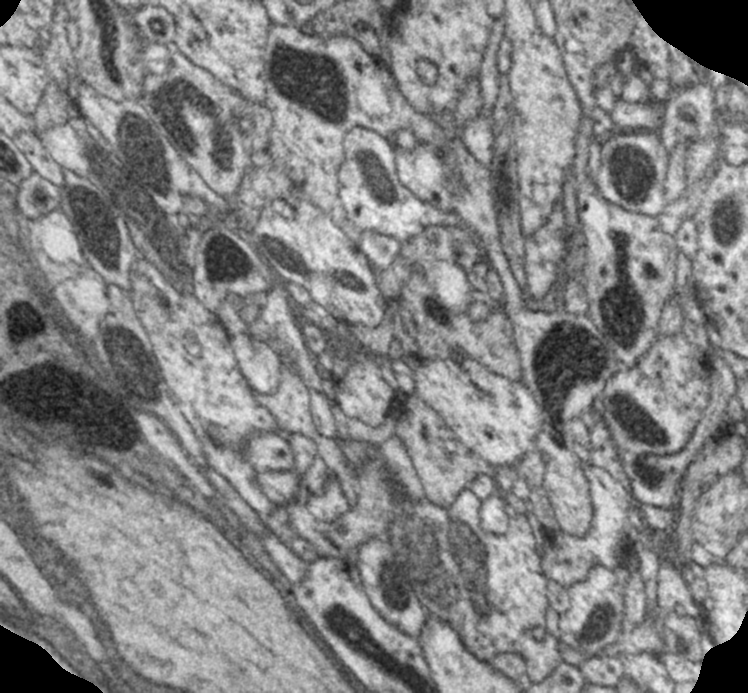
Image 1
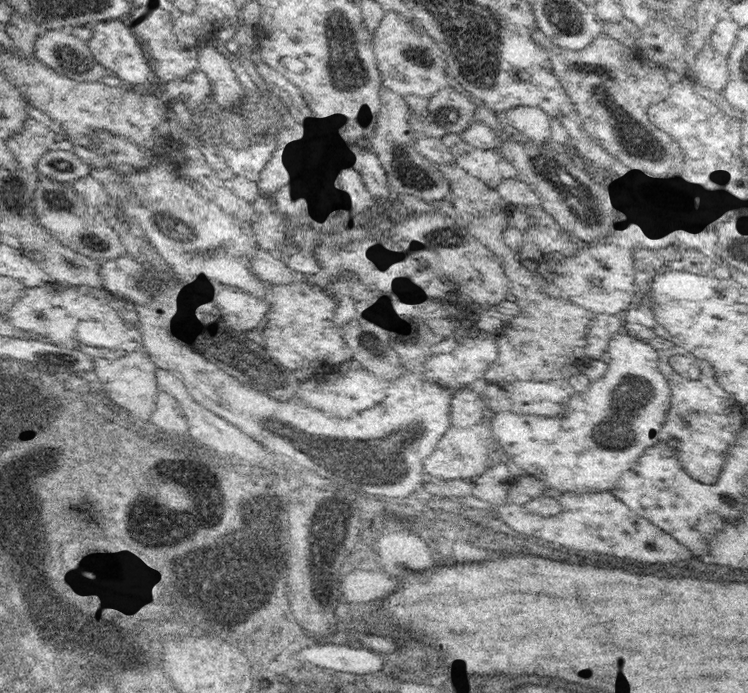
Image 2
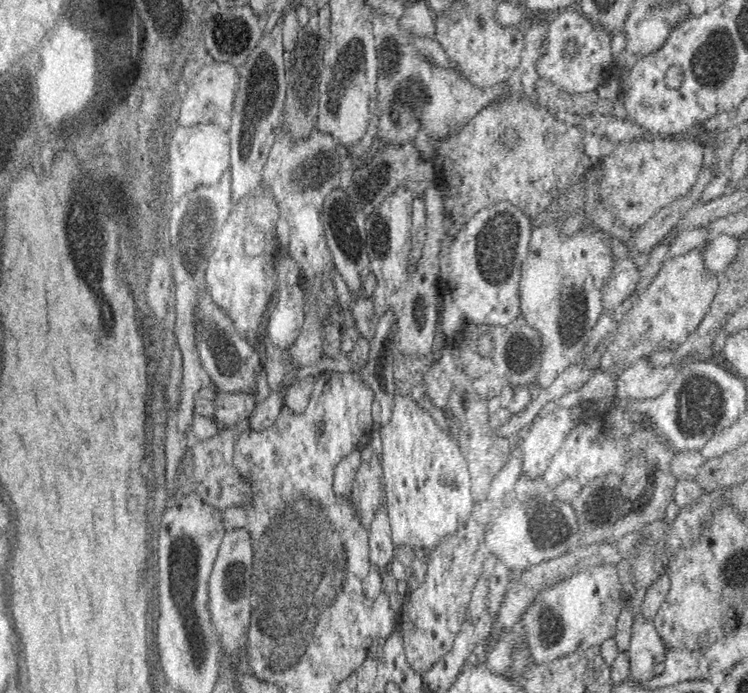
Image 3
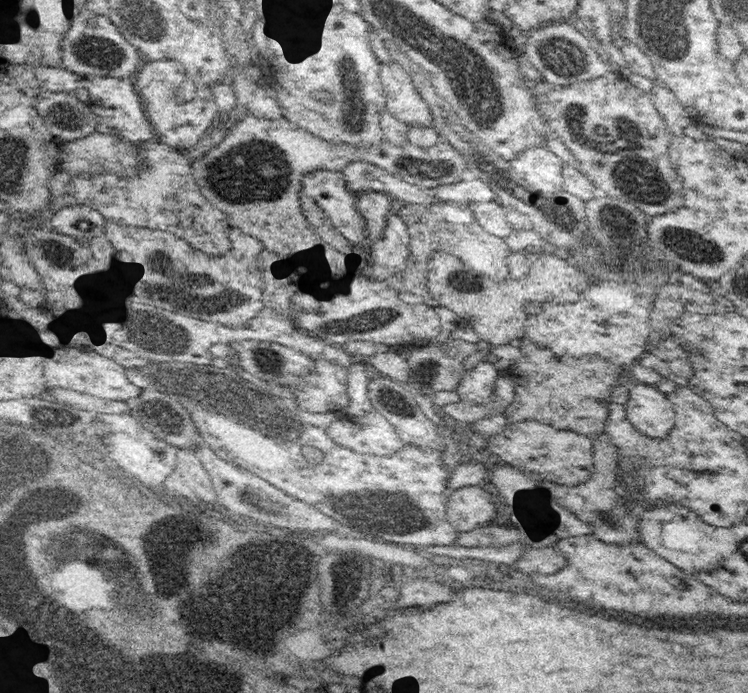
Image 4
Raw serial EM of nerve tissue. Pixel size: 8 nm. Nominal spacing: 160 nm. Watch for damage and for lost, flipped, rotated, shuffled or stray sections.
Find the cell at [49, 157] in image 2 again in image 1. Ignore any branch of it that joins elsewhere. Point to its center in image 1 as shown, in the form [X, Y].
[158, 24]

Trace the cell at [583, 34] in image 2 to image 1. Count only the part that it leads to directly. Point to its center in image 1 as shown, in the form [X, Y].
[634, 168]

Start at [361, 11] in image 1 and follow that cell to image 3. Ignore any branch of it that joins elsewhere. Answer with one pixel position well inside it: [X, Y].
[568, 105]

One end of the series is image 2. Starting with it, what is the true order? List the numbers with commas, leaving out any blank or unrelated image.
2, 4, 1, 3

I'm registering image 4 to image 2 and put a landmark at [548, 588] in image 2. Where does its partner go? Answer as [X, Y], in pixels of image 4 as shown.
[569, 634]

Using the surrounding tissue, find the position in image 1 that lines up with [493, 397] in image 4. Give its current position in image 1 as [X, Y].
[374, 412]

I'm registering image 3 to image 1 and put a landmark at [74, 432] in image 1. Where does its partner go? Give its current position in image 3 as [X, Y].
[105, 244]

